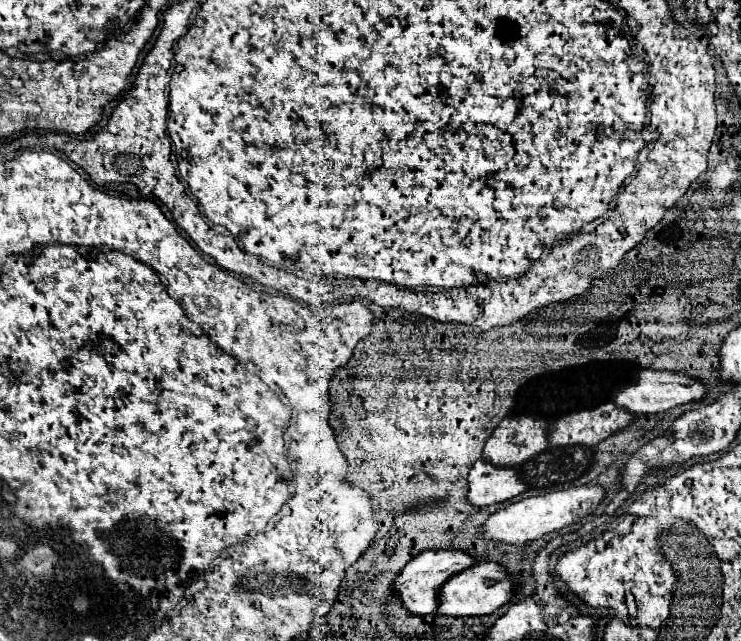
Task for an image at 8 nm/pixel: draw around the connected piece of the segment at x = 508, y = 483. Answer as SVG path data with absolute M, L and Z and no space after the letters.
M478 459L468 473L466 499L474 507L488 507L508 501L524 491L524 483L514 469L500 469L484 459Z

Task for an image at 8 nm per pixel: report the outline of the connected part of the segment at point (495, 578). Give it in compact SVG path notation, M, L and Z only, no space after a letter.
M476 563L462 573L456 573L456 577L448 579L444 587L440 587L438 595L438 607L434 615L450 615L450 617L462 617L462 615L486 615L494 613L500 605L508 603L512 597L514 585L508 579L506 571L498 563Z

